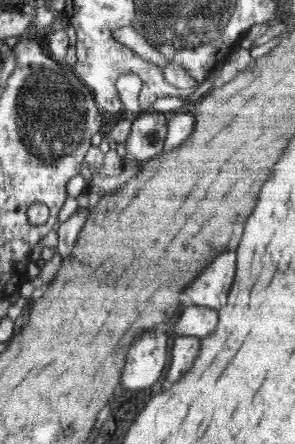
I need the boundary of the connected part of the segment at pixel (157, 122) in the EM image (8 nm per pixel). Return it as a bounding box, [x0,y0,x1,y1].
[123,111,168,165]

